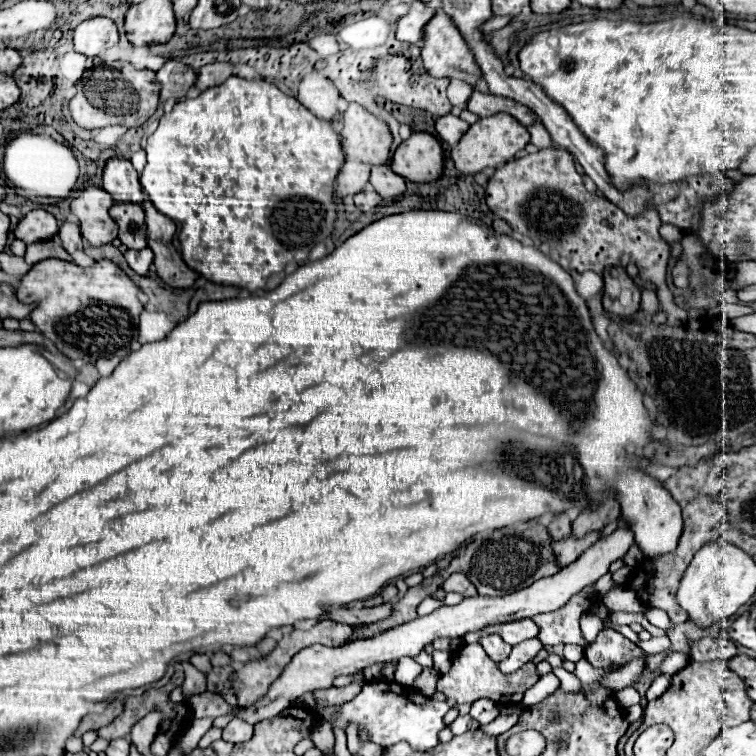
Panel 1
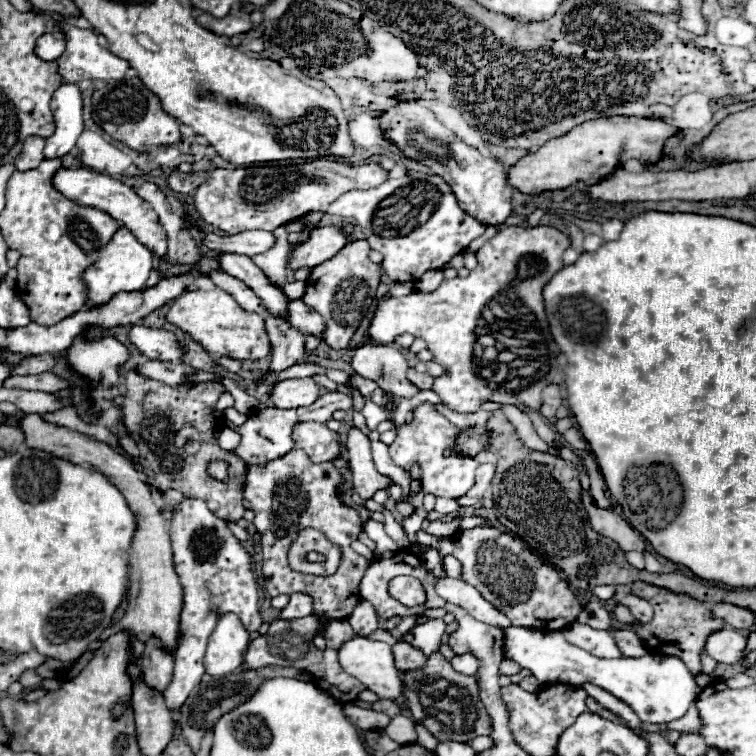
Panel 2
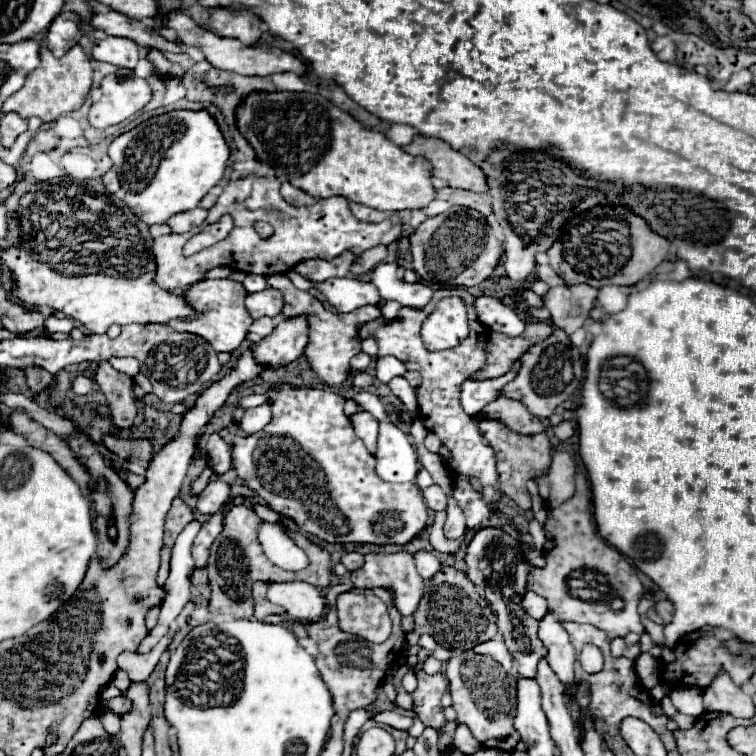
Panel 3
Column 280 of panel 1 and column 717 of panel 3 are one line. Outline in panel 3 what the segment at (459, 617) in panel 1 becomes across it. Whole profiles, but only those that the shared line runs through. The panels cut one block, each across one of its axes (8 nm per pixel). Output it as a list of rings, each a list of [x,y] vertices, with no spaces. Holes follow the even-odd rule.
[[[726,672],[716,674],[712,684],[706,688],[704,708],[708,712],[726,712],[736,718],[754,716],[752,698],[746,692],[742,692],[742,688],[736,686]]]

